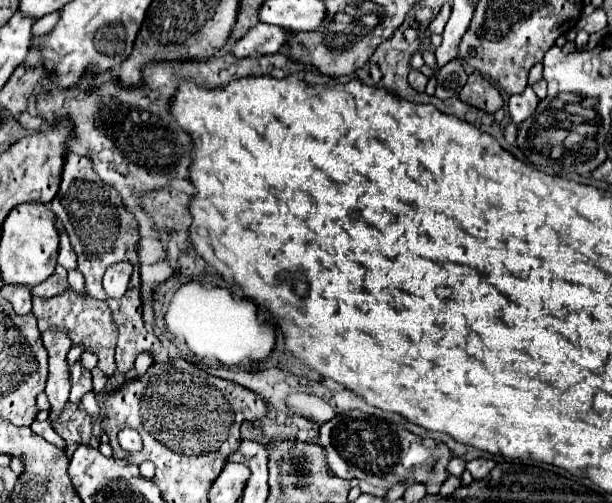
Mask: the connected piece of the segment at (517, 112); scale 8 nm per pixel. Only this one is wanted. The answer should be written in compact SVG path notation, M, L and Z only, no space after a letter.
M526 86L526 90L522 94L510 96L508 112L512 116L512 122L522 124L526 118L530 118L536 112L536 106L538 106L538 98L530 86Z

